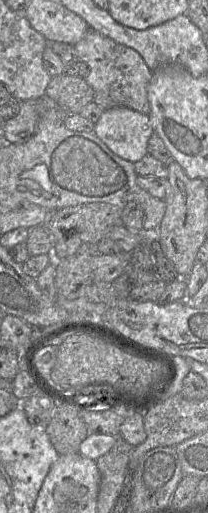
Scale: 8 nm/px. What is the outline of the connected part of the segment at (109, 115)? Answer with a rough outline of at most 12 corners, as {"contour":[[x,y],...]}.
{"contour":[[105,109],[93,132],[132,163],[147,154],[154,133],[148,115]]}

